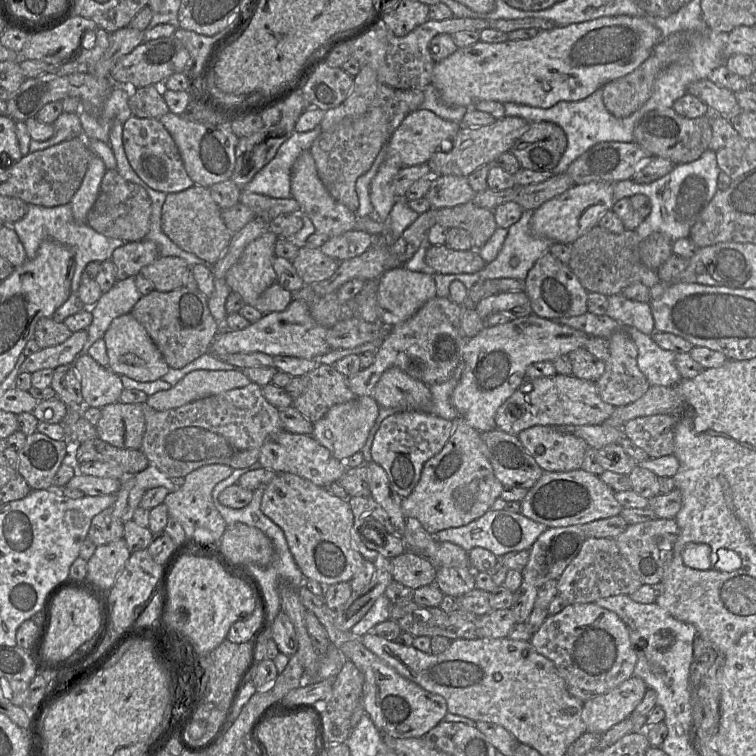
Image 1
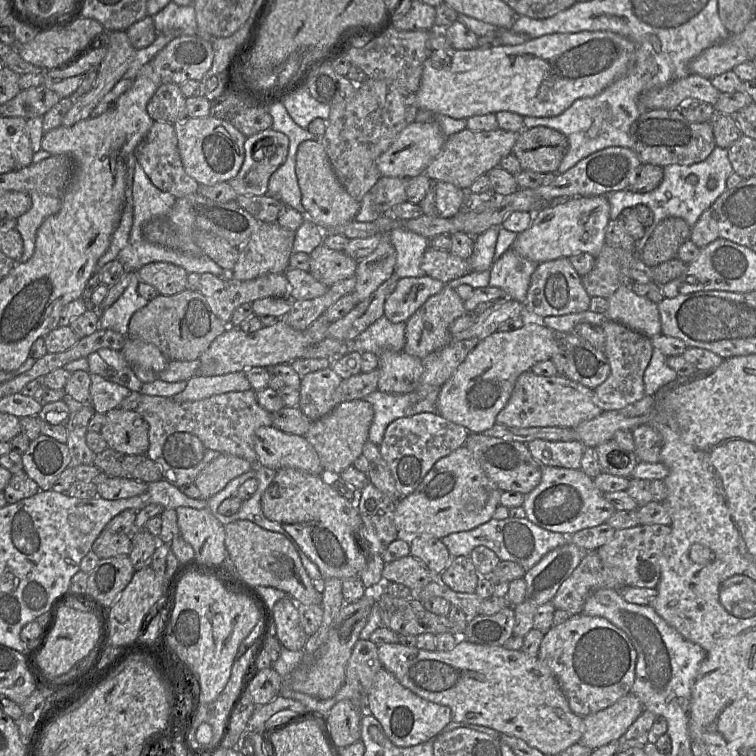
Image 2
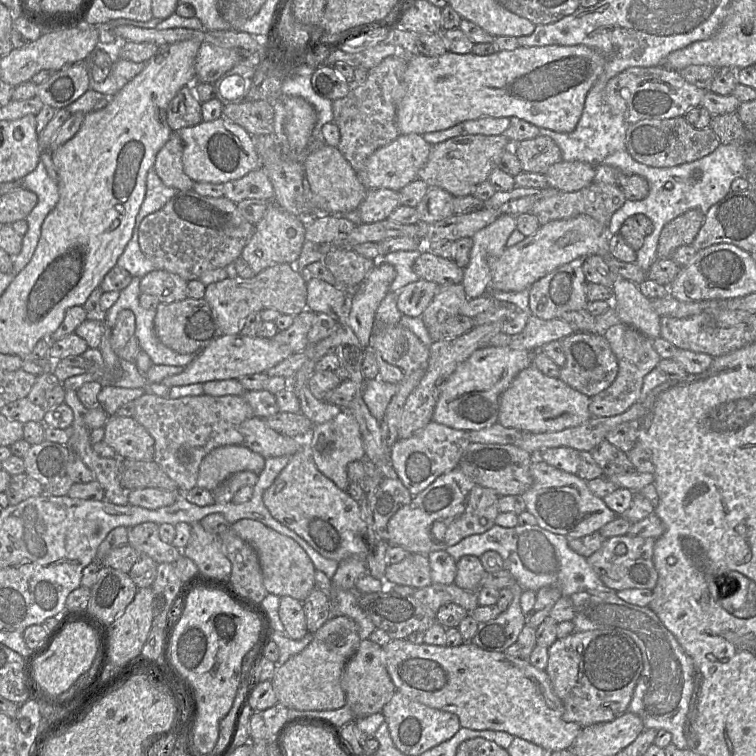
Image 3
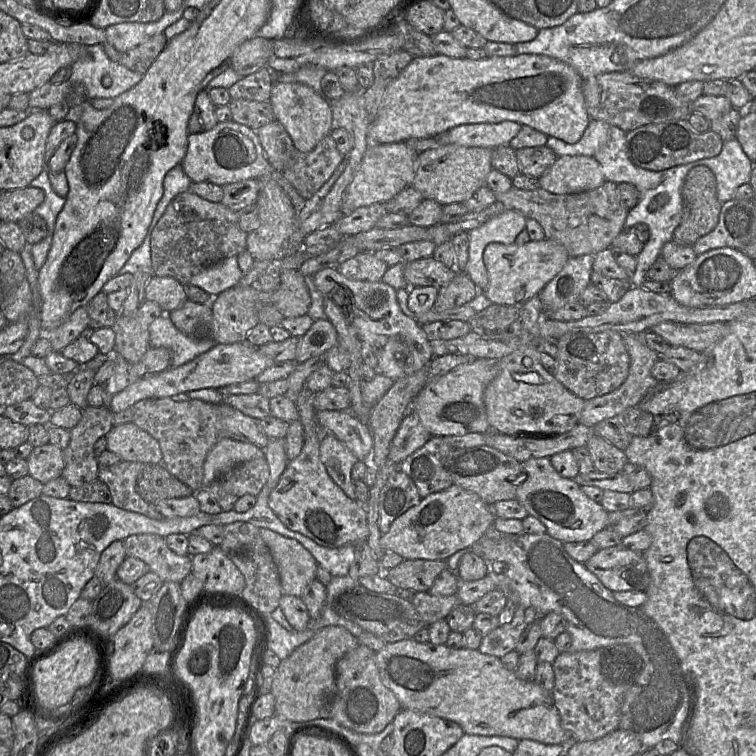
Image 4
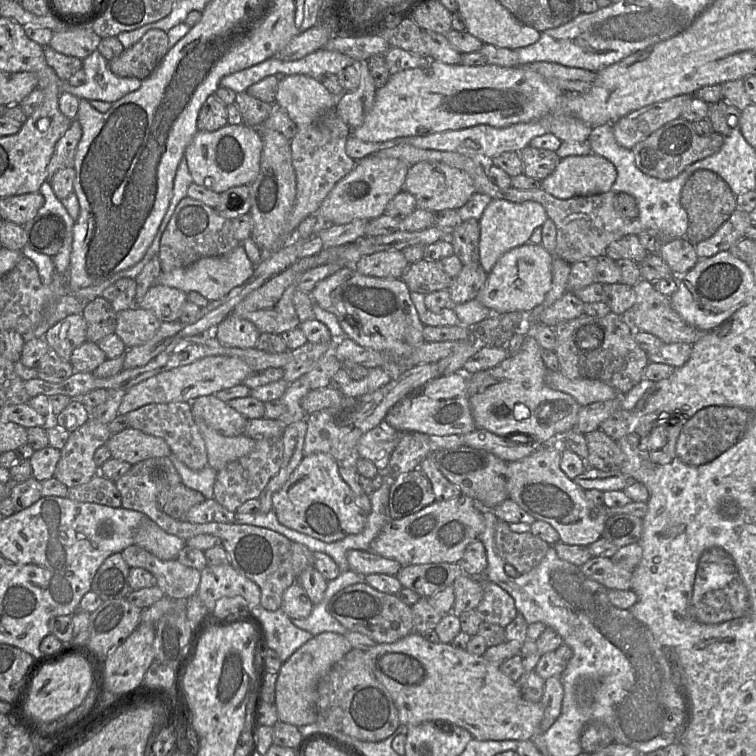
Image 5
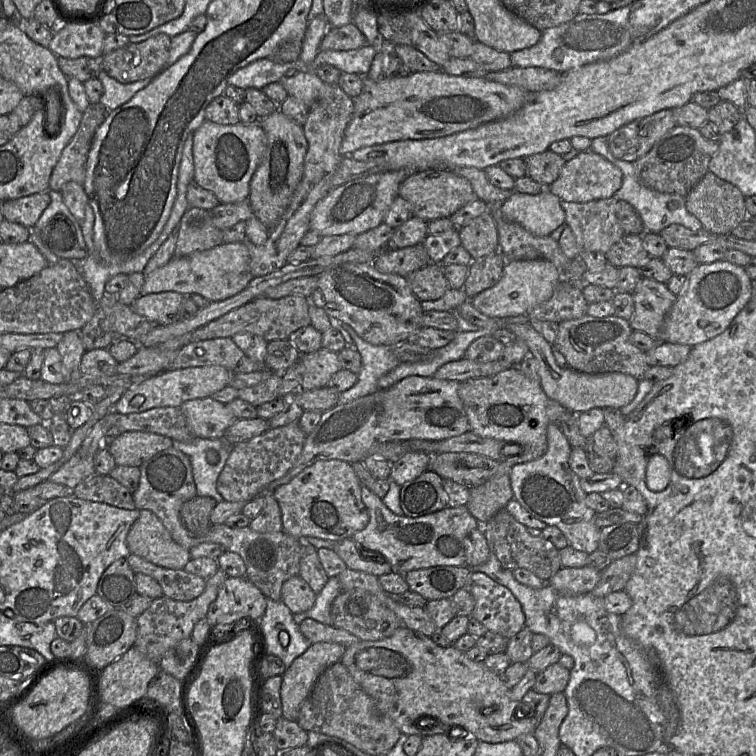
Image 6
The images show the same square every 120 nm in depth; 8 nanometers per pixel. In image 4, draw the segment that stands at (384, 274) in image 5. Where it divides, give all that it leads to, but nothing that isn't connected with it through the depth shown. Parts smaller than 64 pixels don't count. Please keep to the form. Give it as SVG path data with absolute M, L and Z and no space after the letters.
M359 252L341 263L337 270L352 280L380 281L388 265L371 252Z

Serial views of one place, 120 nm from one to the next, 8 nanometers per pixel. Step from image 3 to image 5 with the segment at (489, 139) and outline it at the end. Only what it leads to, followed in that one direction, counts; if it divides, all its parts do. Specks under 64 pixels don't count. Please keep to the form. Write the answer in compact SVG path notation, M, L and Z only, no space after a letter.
M428 161L419 162L410 166L403 190L415 197L417 208L433 213L446 209L459 209L476 193L473 180L467 173L441 162Z

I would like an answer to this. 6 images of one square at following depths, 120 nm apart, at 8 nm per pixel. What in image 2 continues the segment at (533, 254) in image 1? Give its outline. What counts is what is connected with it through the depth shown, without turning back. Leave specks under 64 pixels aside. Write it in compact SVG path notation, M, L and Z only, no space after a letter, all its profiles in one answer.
M510 248L489 269L489 286L500 288L508 298L525 306L531 276L536 266L536 263L521 257Z

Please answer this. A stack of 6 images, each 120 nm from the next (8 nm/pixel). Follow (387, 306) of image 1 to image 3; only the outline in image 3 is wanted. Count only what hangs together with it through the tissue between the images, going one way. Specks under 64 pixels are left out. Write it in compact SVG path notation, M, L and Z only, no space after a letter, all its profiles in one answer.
M423 279L407 284L397 293L397 308L406 316L421 317L439 287Z

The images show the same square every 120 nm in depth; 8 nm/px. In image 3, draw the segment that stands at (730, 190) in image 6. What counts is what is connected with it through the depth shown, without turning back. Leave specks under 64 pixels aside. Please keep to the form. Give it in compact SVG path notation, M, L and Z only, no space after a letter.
M690 209L668 222L662 229L657 257L671 258L676 249L691 245L705 221L705 214L699 209Z

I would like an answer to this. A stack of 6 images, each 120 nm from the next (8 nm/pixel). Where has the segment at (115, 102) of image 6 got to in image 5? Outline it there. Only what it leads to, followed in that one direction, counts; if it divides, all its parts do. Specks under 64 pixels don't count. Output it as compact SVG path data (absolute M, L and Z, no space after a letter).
M93 51L83 59L85 81L80 86L71 86L60 80L60 94L70 93L79 99L101 100L114 103L126 94L136 91L142 84L138 78L119 77L112 73L109 61L99 52Z

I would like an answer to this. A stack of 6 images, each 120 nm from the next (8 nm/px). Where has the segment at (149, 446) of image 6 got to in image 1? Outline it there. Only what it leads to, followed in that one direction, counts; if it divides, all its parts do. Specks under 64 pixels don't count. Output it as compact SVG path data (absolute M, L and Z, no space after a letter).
M117 401L101 408L95 428L98 437L112 446L141 449L145 426L142 404Z

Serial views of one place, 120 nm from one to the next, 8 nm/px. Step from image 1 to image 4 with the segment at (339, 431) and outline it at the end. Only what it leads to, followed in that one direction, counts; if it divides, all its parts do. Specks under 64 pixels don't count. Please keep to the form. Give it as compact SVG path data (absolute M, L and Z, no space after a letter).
M326 433L319 441L319 453L333 481L349 498L356 499L351 470L353 465L359 461L358 458L331 433Z

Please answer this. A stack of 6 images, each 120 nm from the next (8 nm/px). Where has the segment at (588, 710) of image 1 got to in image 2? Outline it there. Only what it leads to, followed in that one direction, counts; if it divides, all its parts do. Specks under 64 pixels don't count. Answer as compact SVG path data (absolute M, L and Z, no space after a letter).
M629 692L611 706L583 717L584 732L578 743L594 750L619 740L643 710L642 702Z

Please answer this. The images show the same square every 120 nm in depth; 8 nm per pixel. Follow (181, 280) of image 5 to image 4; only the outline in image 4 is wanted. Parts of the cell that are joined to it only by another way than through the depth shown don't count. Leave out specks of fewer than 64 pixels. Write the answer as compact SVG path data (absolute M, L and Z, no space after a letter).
M237 256L218 261L194 275L189 284L206 291L211 297L239 284L243 277Z

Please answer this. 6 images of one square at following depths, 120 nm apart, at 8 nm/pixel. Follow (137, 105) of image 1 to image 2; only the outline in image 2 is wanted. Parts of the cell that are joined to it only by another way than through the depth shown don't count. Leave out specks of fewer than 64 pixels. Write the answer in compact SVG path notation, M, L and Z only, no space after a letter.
M163 83L147 104L147 112L154 121L175 124L186 117L186 97L178 84Z

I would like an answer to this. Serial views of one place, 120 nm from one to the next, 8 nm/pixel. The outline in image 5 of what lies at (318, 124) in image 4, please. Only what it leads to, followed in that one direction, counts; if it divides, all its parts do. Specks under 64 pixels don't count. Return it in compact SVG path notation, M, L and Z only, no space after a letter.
M294 74L278 81L274 104L282 108L299 129L314 124L325 112L335 109L337 98L320 81Z

